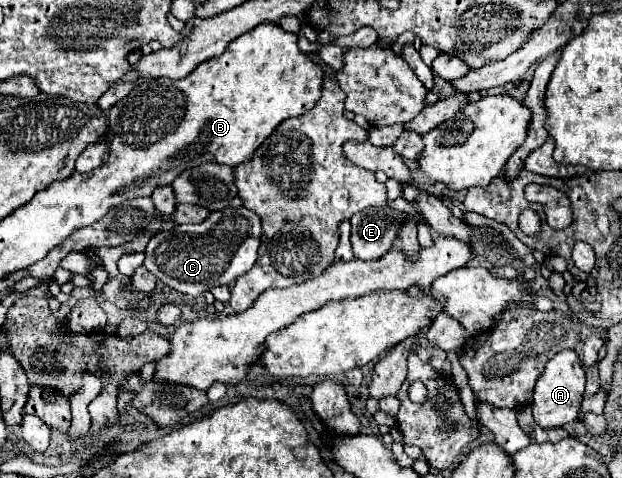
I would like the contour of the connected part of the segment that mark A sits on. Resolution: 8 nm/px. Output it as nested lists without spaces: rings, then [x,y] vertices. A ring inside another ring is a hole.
[[[563,350],[545,364],[543,374],[537,378],[533,394],[533,416],[541,428],[559,428],[577,420],[585,392],[585,370],[575,350]]]

